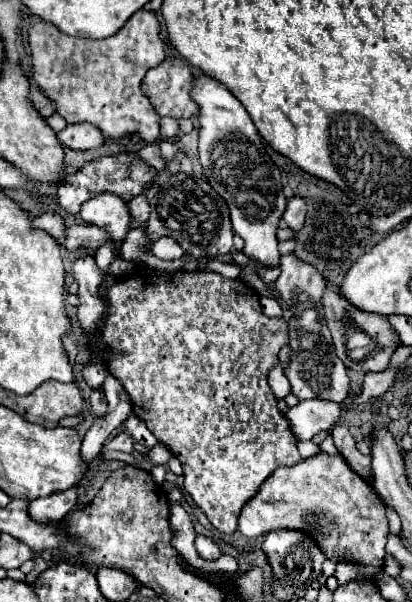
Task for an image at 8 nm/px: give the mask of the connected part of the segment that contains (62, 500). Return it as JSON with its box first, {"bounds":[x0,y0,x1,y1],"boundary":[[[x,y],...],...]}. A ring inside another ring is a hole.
{"bounds":[27,486,77,524],"boundary":[[[77,486],[69,488],[67,492],[55,492],[47,498],[33,500],[27,512],[35,522],[57,524],[61,516],[65,516],[75,506],[75,502],[77,502]]]}

